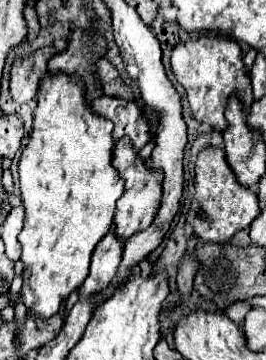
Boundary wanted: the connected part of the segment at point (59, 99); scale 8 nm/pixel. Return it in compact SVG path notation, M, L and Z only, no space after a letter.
M46 73L38 85L38 107L32 121L32 133L20 155L20 189L24 201L24 229L18 235L22 245L24 285L22 301L40 317L52 317L62 299L66 299L88 277L90 255L96 243L110 231L116 201L124 193L124 181L112 165L112 121L92 113L84 99L86 87L78 75Z

